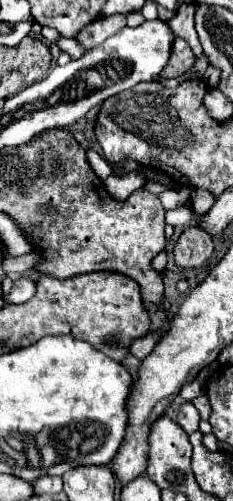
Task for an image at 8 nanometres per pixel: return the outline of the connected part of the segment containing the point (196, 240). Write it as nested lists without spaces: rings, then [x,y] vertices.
[[[183,232],[175,244],[175,262],[183,268],[205,264],[213,254],[213,240],[207,232]]]

